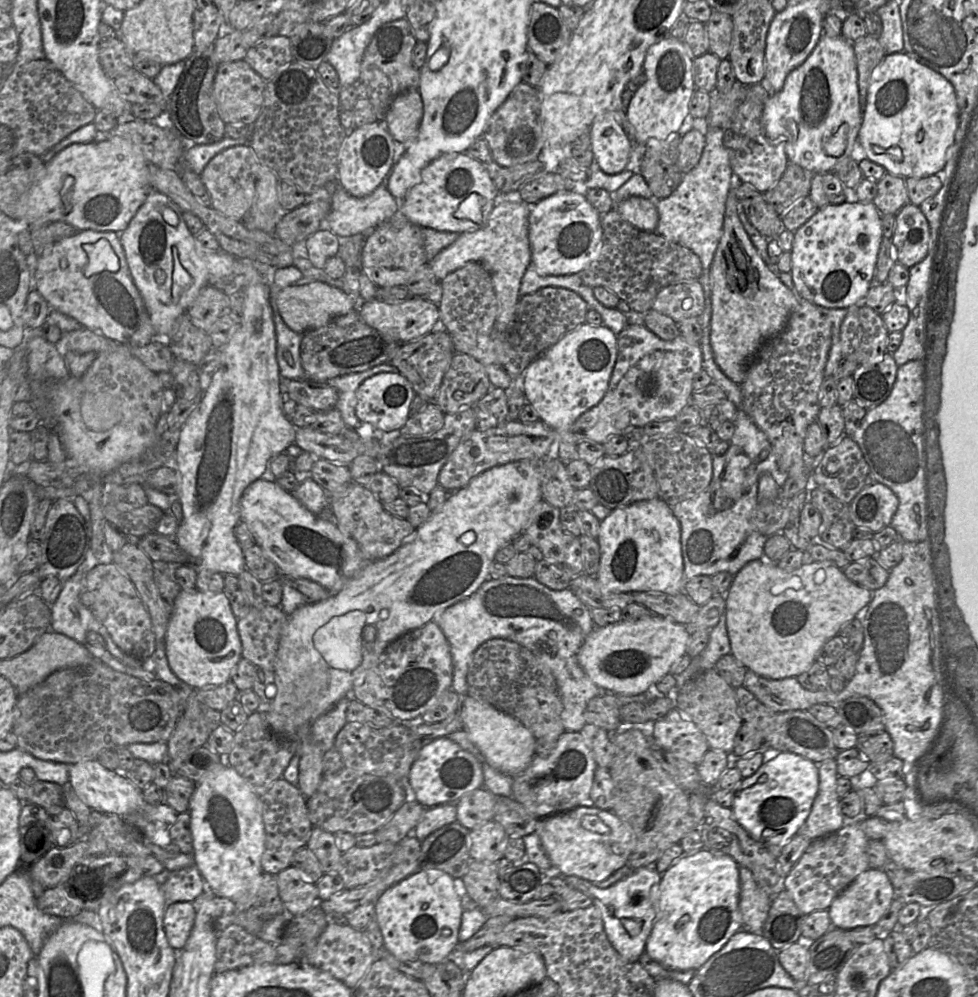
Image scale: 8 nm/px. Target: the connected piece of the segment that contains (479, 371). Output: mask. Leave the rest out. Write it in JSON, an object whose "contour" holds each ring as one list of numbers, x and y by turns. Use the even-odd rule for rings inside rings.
{"contour":[[455,353,438,392,432,401,427,402,435,403,444,414,453,414,474,406,491,388,486,370,477,359,465,353]]}

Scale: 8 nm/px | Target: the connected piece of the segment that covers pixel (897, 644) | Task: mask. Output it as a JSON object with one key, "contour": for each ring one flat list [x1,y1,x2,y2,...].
{"contour":[[927,539,920,542,903,542,902,548,902,558,900,562,889,570,889,576,887,582,879,589,873,591,872,599,868,604,866,610,864,610,860,617,860,621,863,626,864,640,861,651,859,652,858,661,856,664,856,670,853,677,848,680,845,688,840,692,834,692,831,689,821,690,821,691,810,691,805,689,798,681,796,677,788,677,783,679,767,679,762,676,755,674,754,672,747,670,743,687,748,689,761,703,763,703,768,708,772,709,777,713,782,713,786,711,807,711,810,707,816,704,839,704,844,700,853,696,864,696,873,700,878,707,882,710,885,722,885,731,888,732,893,741,893,755,897,757,905,766,911,766,911,782,912,782,912,797,915,801,913,794,913,774,918,768,918,758,922,756,931,746,935,740,939,729,943,721,943,692,942,692,942,680,939,666,939,631,938,631,938,620,935,610,935,599,934,599,934,587,933,587,933,577,931,569,930,560,930,550,928,546]]}

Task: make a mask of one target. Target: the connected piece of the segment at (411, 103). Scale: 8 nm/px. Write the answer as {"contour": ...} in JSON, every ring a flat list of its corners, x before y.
{"contour":[[408,90,394,98,384,125,394,140,407,146,417,138,422,117,423,102,419,91]]}

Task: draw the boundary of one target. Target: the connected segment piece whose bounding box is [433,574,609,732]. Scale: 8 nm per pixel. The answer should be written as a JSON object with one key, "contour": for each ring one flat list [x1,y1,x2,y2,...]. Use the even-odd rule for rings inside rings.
{"contour":[[507,574,499,579,487,579,472,595,437,613,433,620,449,643,453,661,451,688,461,697,468,693,467,674,475,651,481,644,492,638,508,639,523,645,550,668,561,693,562,721,565,731,579,732,586,724,584,712,588,702,604,692,609,692,597,686,578,662,579,649,595,625,590,608,583,604,569,588,552,590,534,576,518,578]]}

